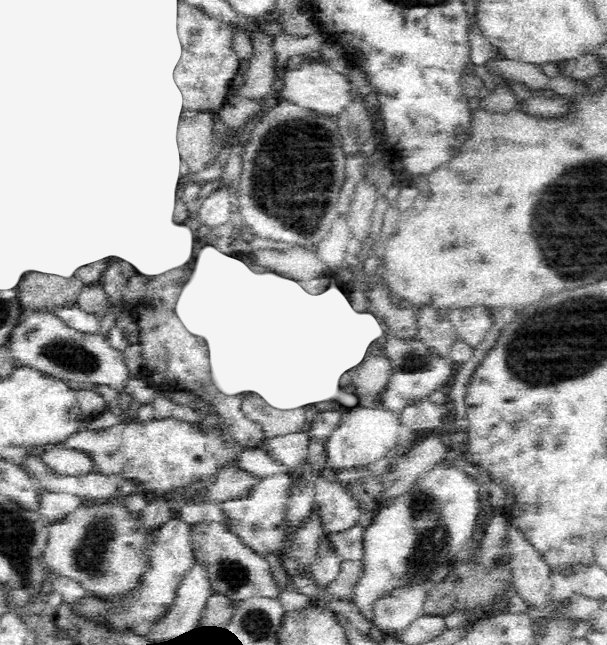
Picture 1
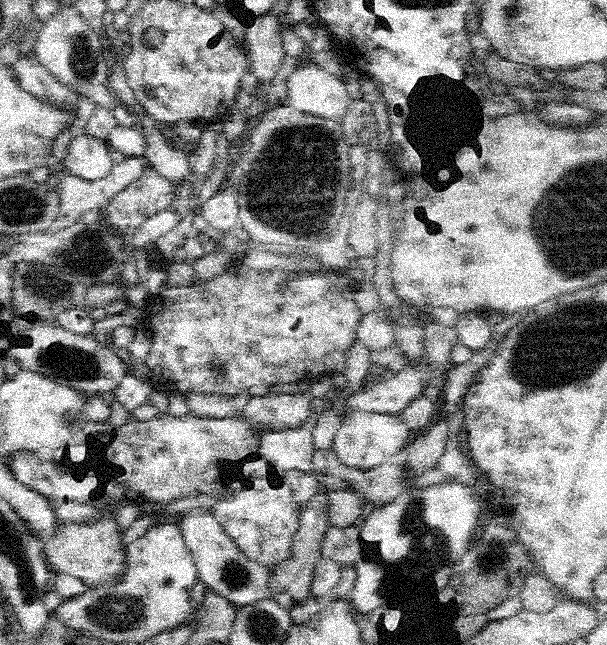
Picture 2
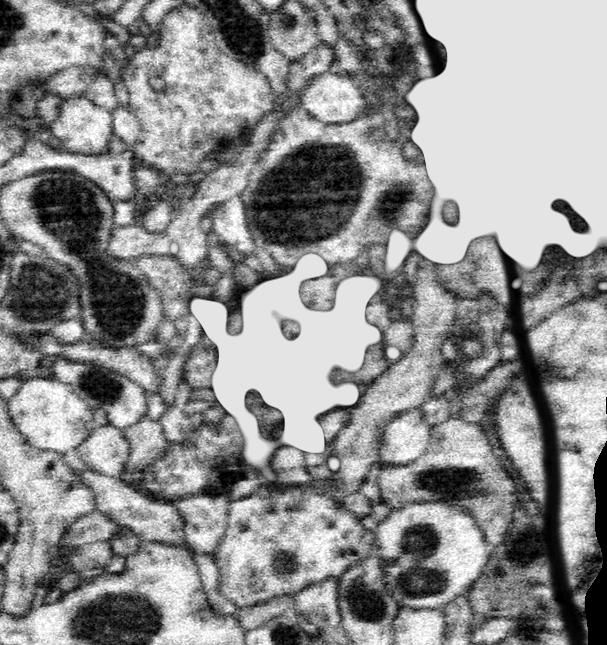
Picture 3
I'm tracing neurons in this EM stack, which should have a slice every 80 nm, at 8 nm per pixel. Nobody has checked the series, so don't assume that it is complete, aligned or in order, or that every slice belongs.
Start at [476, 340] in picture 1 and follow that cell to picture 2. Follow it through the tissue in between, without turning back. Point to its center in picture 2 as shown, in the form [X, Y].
[473, 331]

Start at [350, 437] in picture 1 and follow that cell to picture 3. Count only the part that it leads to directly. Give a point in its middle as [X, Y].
[406, 438]

